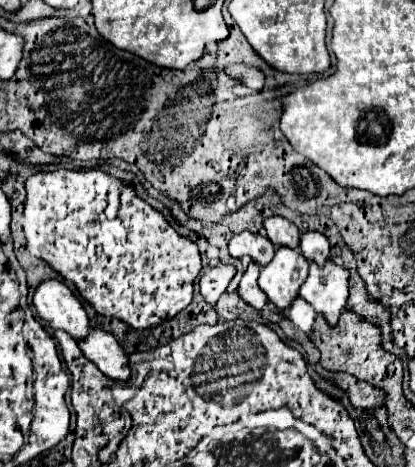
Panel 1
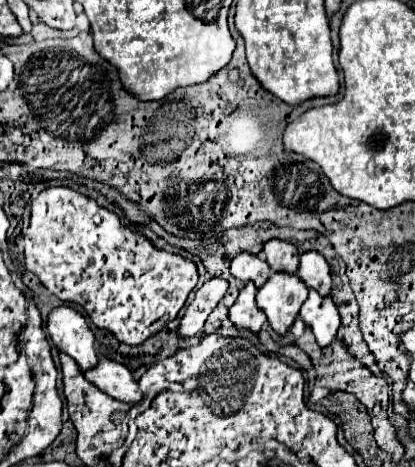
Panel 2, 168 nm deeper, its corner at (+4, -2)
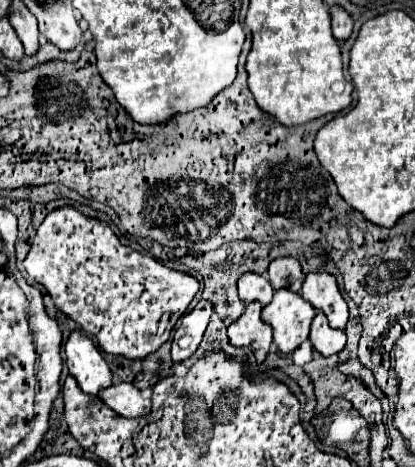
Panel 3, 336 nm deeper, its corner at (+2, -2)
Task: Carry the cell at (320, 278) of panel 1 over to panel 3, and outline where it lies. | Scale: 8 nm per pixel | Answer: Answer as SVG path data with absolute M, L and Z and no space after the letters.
M316 312L310 326L310 342L322 356L332 356L344 348L346 334L344 330L332 328L322 312Z

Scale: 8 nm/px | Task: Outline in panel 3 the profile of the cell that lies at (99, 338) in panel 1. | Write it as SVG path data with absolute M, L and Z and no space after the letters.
M120 382L120 384L112 384L108 388L102 388L98 392L98 396L102 398L102 402L112 408L114 412L118 412L120 416L126 418L136 418L142 414L150 412L150 400L146 400L142 396L142 392L130 384L130 382Z

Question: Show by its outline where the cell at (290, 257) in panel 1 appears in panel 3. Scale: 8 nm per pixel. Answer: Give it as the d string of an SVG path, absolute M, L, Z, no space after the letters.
M288 288L274 290L272 302L262 308L262 320L272 326L274 342L284 354L296 350L308 338L314 314L314 306Z

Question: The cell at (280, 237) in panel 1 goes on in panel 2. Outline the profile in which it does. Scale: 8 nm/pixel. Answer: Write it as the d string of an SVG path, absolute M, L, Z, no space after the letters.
M268 240L264 244L264 256L272 272L296 274L298 270L298 250L294 244L284 240Z

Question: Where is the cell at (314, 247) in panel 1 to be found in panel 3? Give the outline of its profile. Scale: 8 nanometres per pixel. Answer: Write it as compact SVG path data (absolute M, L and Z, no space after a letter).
M310 272L306 274L306 280L300 290L302 298L308 300L314 308L322 310L330 322L332 328L346 326L348 320L348 304L344 302L336 278L328 272Z

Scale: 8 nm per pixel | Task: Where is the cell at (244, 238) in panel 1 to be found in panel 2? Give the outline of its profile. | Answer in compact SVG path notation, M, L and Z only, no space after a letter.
M242 252L238 254L234 260L232 260L232 266L230 266L230 272L236 280L240 280L242 284L248 284L248 282L254 282L256 288L264 286L268 276L272 274L270 266L260 260L258 256L252 256L248 252Z

